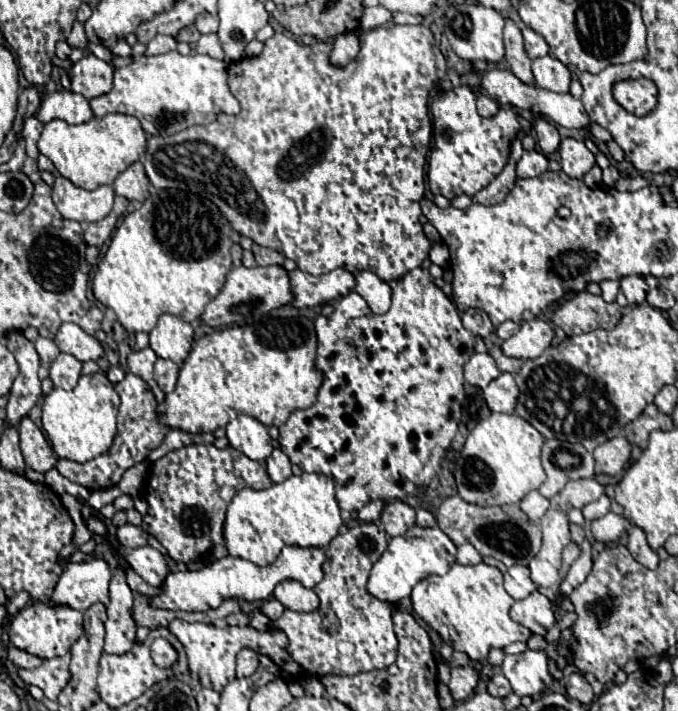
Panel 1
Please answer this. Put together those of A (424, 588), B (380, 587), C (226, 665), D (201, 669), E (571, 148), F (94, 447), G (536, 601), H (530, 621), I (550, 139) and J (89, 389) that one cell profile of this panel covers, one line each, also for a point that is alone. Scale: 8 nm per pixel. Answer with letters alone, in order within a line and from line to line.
A
B
C D
E
F J
G H
I

